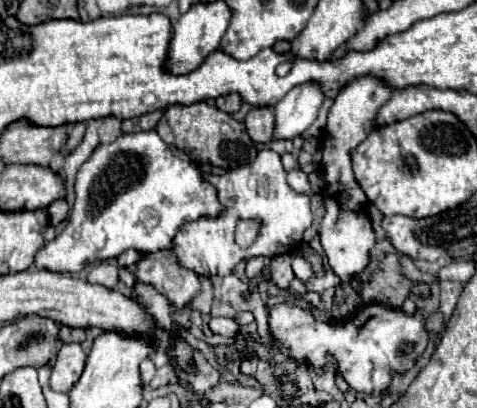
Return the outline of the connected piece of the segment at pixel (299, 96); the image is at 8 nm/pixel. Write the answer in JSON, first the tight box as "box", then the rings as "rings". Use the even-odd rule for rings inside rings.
{"box":[274,83,324,139],"rings":[[[304,83],[286,93],[274,107],[274,139],[294,139],[302,135],[318,117],[324,93],[316,83]]]}

